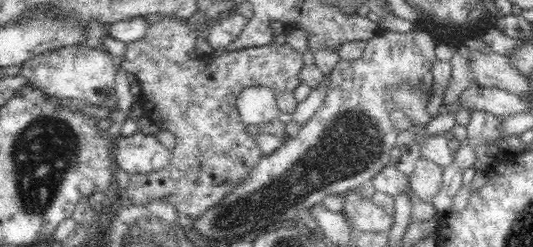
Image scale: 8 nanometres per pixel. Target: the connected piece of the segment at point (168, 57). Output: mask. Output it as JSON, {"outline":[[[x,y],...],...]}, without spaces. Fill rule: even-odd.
{"outline":[[[164,16],[164,19],[158,23],[152,23],[149,27],[148,31],[144,34],[142,39],[139,39],[135,42],[130,42],[126,44],[127,52],[124,54],[122,60],[118,60],[119,68],[133,73],[136,75],[136,81],[141,87],[141,95],[138,99],[138,103],[141,104],[143,112],[148,118],[150,118],[158,127],[159,131],[166,130],[173,133],[176,137],[175,139],[175,148],[171,153],[171,158],[169,164],[164,169],[159,169],[155,172],[150,172],[147,174],[134,174],[130,176],[130,182],[125,189],[126,194],[128,194],[128,198],[132,200],[132,202],[136,204],[148,204],[153,200],[160,200],[161,198],[168,198],[172,204],[176,205],[176,212],[178,212],[178,224],[180,226],[186,226],[187,228],[194,227],[194,223],[198,221],[204,213],[208,213],[212,207],[218,207],[218,204],[222,203],[226,197],[230,197],[230,193],[236,189],[236,186],[240,186],[240,183],[244,181],[248,177],[248,174],[256,168],[259,161],[265,156],[262,153],[262,150],[256,145],[254,141],[254,130],[251,129],[248,125],[246,125],[239,114],[237,108],[237,97],[238,94],[245,88],[250,86],[264,86],[272,89],[273,94],[275,95],[277,106],[279,109],[279,113],[291,113],[293,114],[296,105],[298,102],[296,98],[294,98],[294,89],[298,87],[301,83],[300,79],[300,70],[304,67],[302,54],[296,52],[289,44],[277,45],[277,44],[267,44],[262,46],[254,46],[247,47],[238,50],[227,50],[223,53],[224,55],[224,63],[222,63],[222,59],[220,59],[220,65],[218,65],[218,69],[216,69],[216,73],[212,70],[212,61],[210,59],[213,58],[212,54],[203,55],[197,58],[192,58],[192,56],[188,55],[190,51],[194,51],[194,47],[196,47],[196,33],[194,32],[195,25],[188,24],[187,19],[181,20],[174,16]]]}

